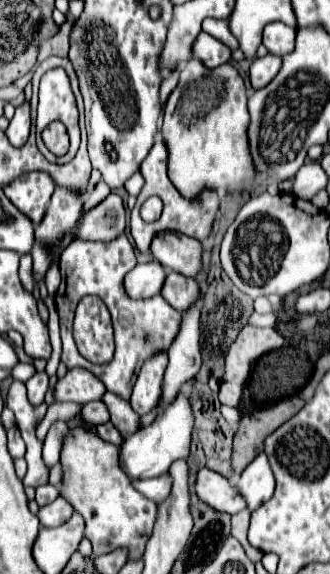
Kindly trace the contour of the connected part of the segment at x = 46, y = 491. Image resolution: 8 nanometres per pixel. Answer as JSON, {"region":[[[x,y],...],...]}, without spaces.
{"region":[[[41,485],[41,487],[35,489],[35,493],[37,493],[35,501],[37,501],[39,507],[43,507],[43,505],[47,505],[47,503],[51,503],[59,497],[59,491],[53,485]]]}

